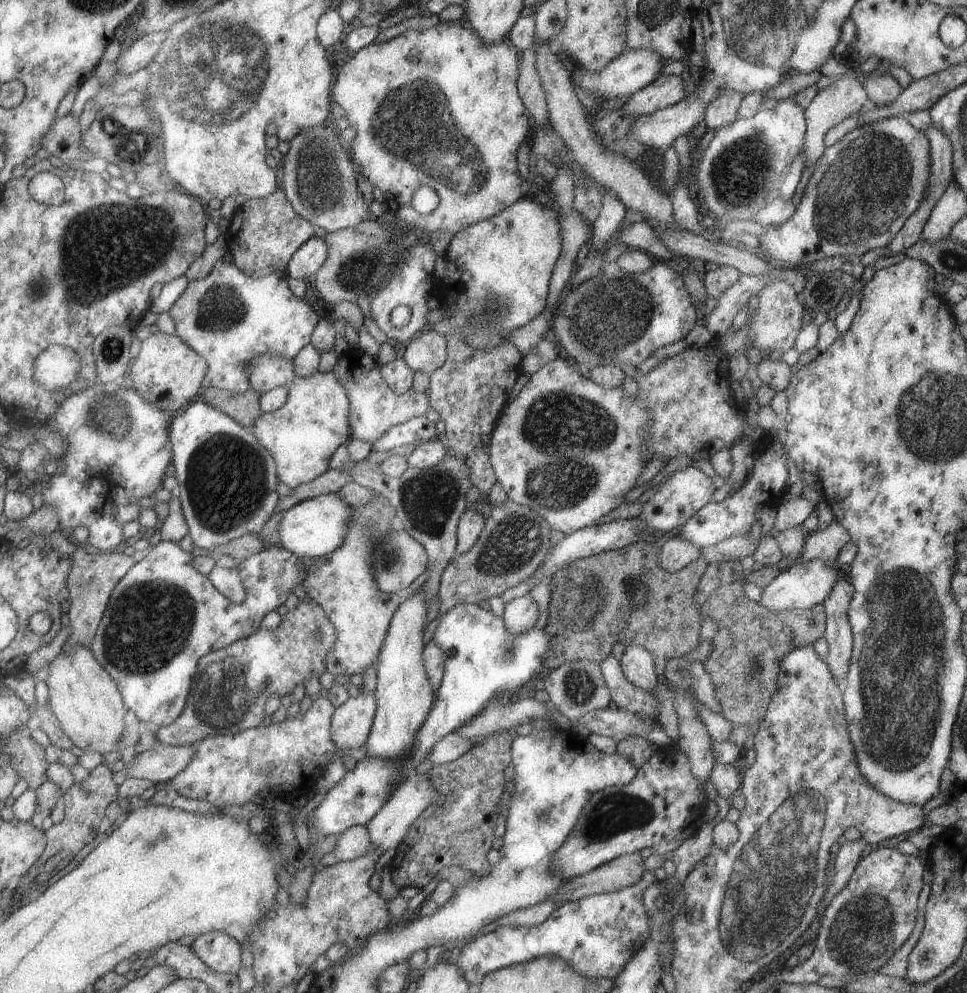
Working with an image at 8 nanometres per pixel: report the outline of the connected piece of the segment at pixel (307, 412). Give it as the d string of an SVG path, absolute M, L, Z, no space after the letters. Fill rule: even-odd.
M269 354L250 361L244 371L250 388L259 395L276 387L286 389L286 402L275 411L258 415L251 426L257 443L273 458L278 480L293 489L325 473L335 450L350 438L348 399L332 372L297 377L291 361Z

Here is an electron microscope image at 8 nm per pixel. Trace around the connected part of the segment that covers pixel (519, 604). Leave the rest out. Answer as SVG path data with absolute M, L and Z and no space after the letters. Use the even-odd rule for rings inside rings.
M526 593L506 602L501 618L508 632L525 633L534 628L538 616L537 604Z

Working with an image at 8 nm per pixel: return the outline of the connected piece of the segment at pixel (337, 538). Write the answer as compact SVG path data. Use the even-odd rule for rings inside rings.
M335 493L318 495L299 502L283 512L279 528L277 528L278 545L301 559L315 559L331 553L343 542L342 539L350 522L351 509Z

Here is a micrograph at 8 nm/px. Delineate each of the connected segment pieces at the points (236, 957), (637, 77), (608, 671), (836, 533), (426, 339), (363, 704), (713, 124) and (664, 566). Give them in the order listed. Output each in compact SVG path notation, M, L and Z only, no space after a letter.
M223 932L202 933L189 948L196 958L214 972L235 975L240 969L240 945Z
M626 49L614 60L606 63L602 70L591 71L576 66L570 74L570 80L575 87L581 90L581 93L601 97L603 100L629 96L636 91L642 90L661 74L660 70L663 66L659 62L661 58L650 49Z
M609 654L598 663L603 681L606 683L611 700L617 709L656 720L659 713L658 699L651 691L645 691L630 684L622 674L617 658Z
M833 519L825 530L807 536L799 559L805 563L822 561L831 567L836 564L839 550L847 542L850 542L850 535Z
M431 329L421 333L407 344L402 360L411 371L429 376L445 363L446 343L443 335Z
M364 690L334 709L330 732L333 743L344 752L351 748L364 746L369 735L376 701L372 693Z
M721 89L718 92L718 98L714 99L704 111L703 120L708 131L706 139L713 131L725 124L731 124L737 119L736 113L743 96L743 93L732 89Z
M674 536L658 550L656 564L664 572L678 572L700 556L700 548Z

